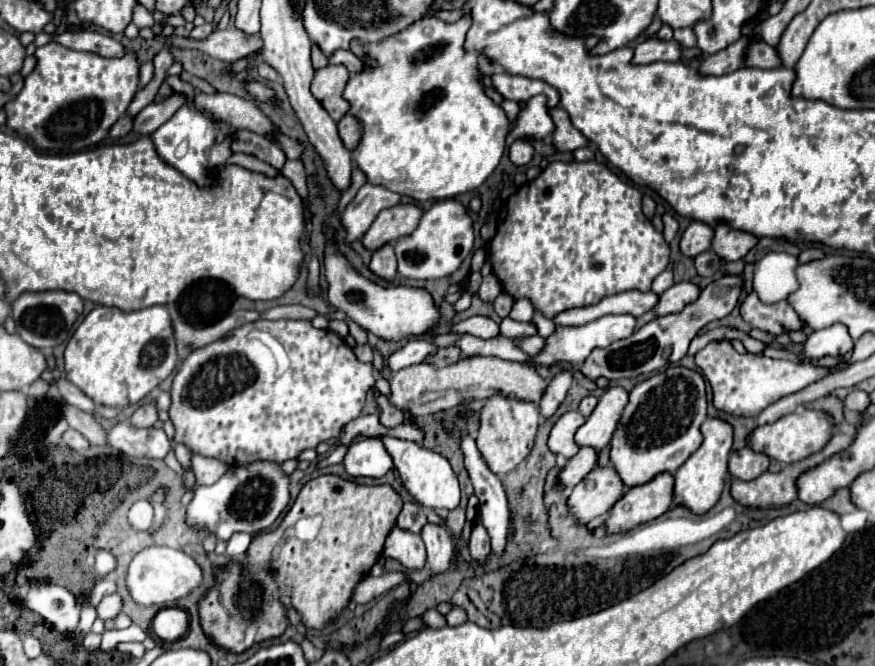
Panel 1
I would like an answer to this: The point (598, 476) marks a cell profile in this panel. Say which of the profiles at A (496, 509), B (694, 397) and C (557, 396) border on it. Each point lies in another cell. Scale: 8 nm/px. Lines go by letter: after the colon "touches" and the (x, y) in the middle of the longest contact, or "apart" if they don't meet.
A: apart
B: touches (617, 475)
C: apart

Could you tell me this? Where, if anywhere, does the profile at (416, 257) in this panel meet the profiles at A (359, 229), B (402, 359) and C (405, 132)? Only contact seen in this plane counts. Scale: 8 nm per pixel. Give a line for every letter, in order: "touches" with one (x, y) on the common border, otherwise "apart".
A: apart
B: apart
C: touches (447, 198)

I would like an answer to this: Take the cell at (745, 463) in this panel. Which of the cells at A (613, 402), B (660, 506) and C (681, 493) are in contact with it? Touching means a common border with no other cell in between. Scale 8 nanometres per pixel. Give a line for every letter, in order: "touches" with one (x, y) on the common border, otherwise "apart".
A: apart
B: apart
C: touches (727, 462)

